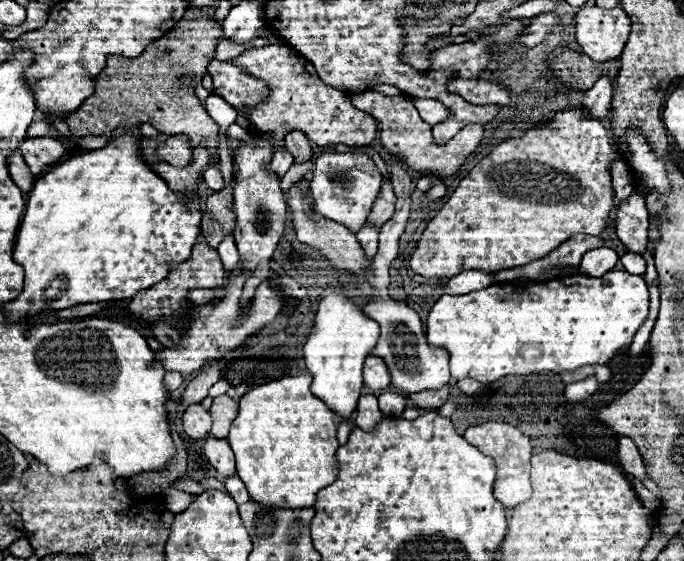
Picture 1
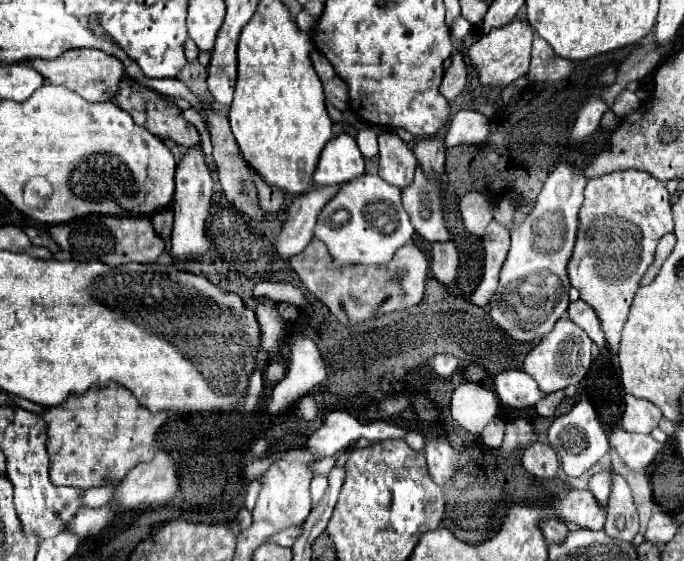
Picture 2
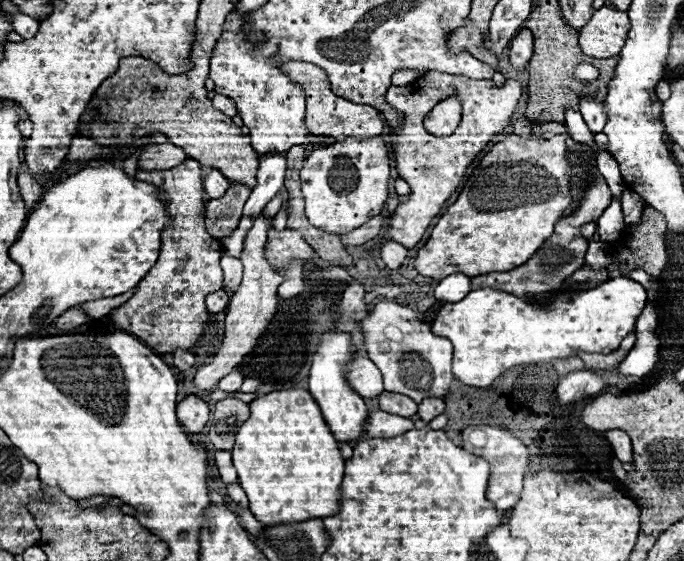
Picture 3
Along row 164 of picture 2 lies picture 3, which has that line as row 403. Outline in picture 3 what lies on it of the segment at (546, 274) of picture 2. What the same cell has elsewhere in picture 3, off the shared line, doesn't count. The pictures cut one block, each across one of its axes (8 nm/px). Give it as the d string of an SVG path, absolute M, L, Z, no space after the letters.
M590 370L572 372L572 374L566 374L556 386L556 398L558 398L558 404L566 406L598 394L604 386L606 386L604 380Z

